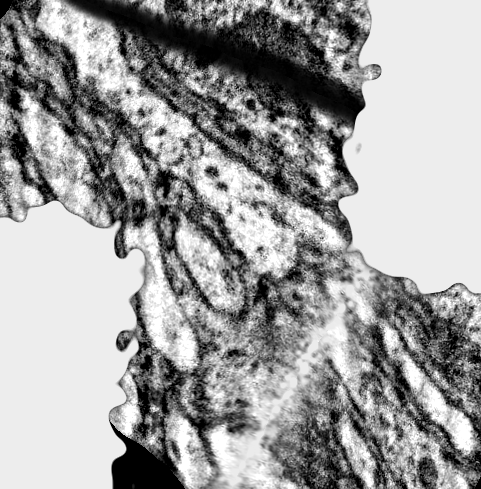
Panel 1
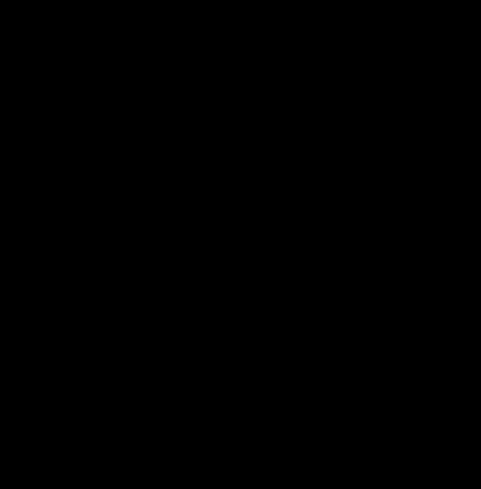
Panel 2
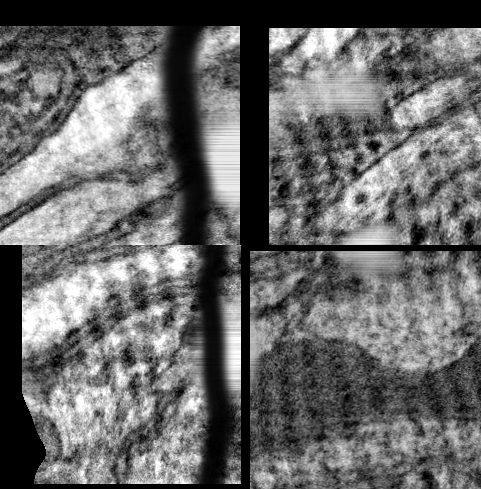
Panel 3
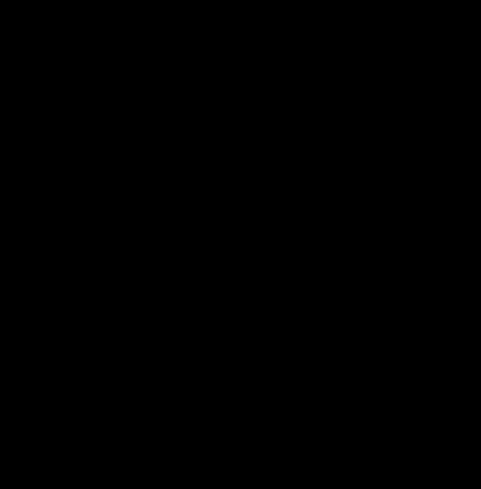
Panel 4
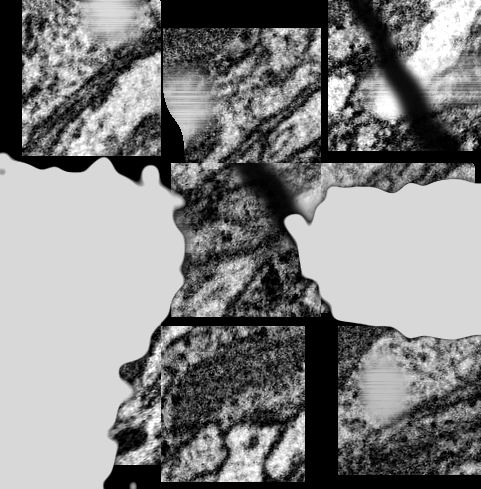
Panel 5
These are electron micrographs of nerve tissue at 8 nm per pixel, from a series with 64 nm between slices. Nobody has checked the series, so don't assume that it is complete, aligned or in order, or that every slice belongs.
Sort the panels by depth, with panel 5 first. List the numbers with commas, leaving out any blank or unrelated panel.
5, 3, 1

